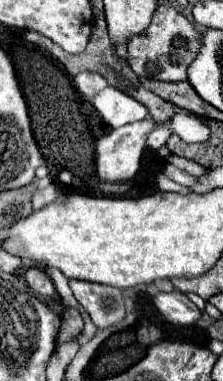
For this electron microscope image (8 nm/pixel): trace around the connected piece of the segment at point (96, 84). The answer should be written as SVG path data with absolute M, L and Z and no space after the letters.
M92 71L78 73L78 75L73 78L73 82L86 99L94 99L94 95L96 95L98 91L102 91L104 87L108 87L106 79L104 79L100 73L92 73Z

